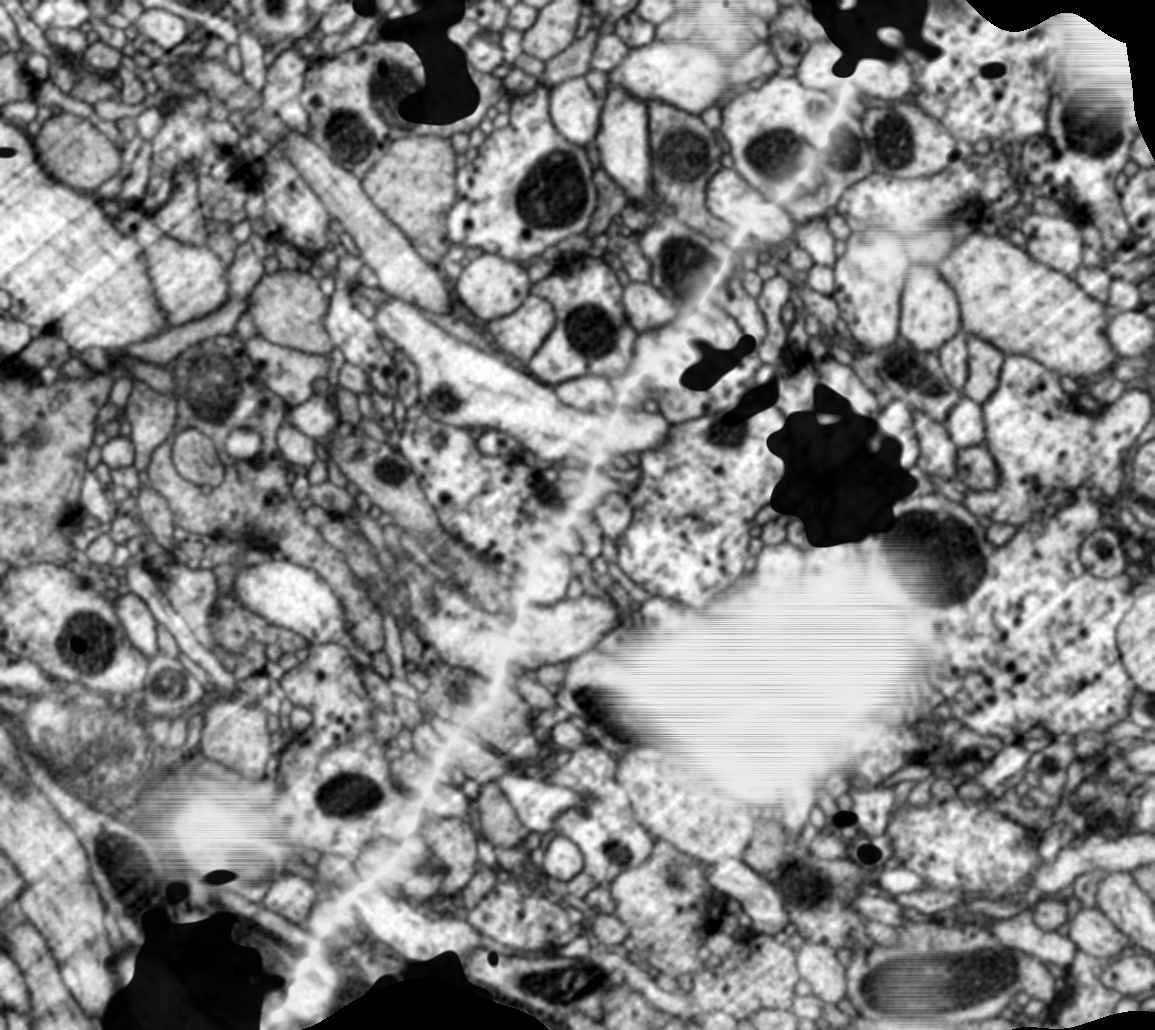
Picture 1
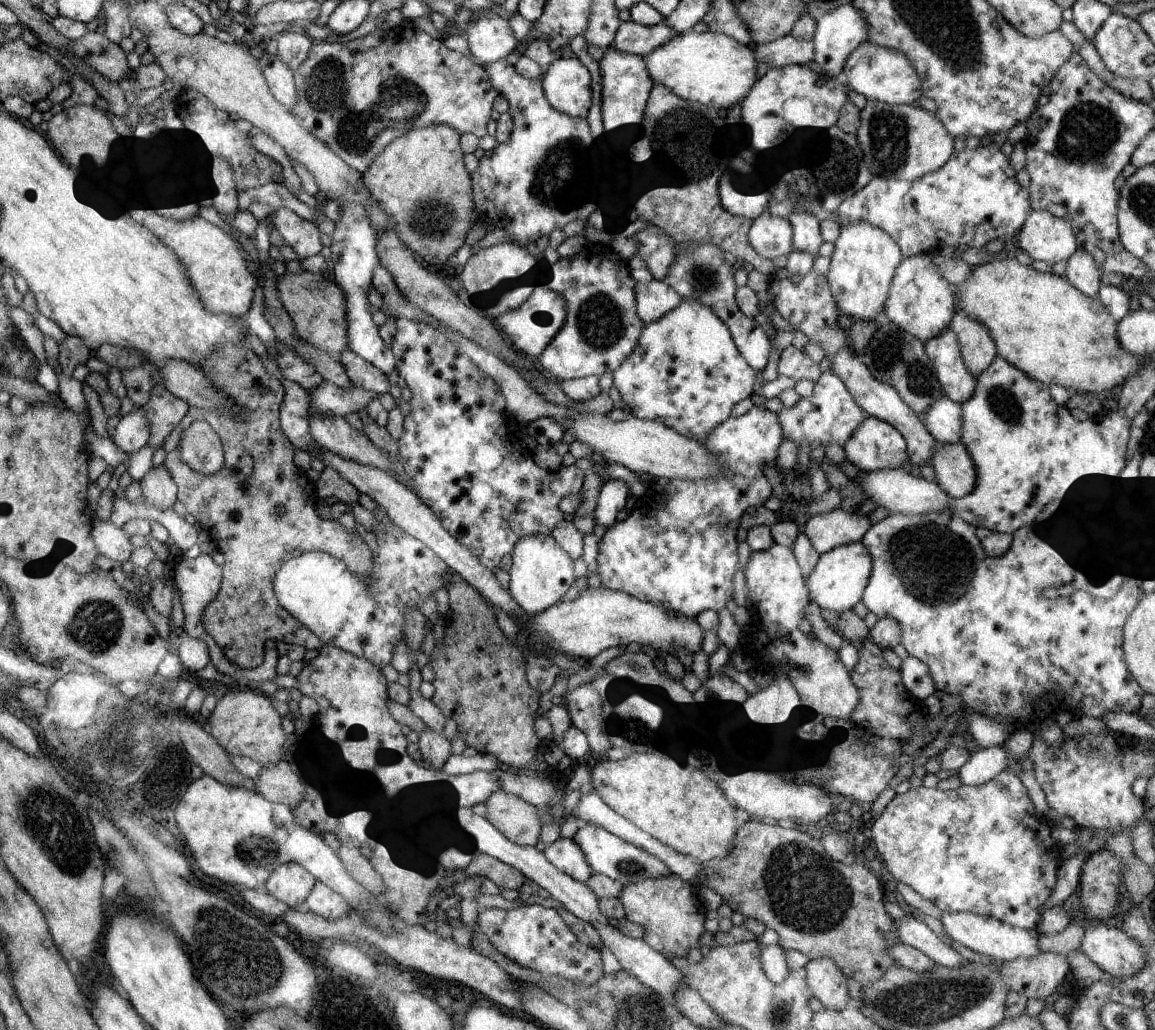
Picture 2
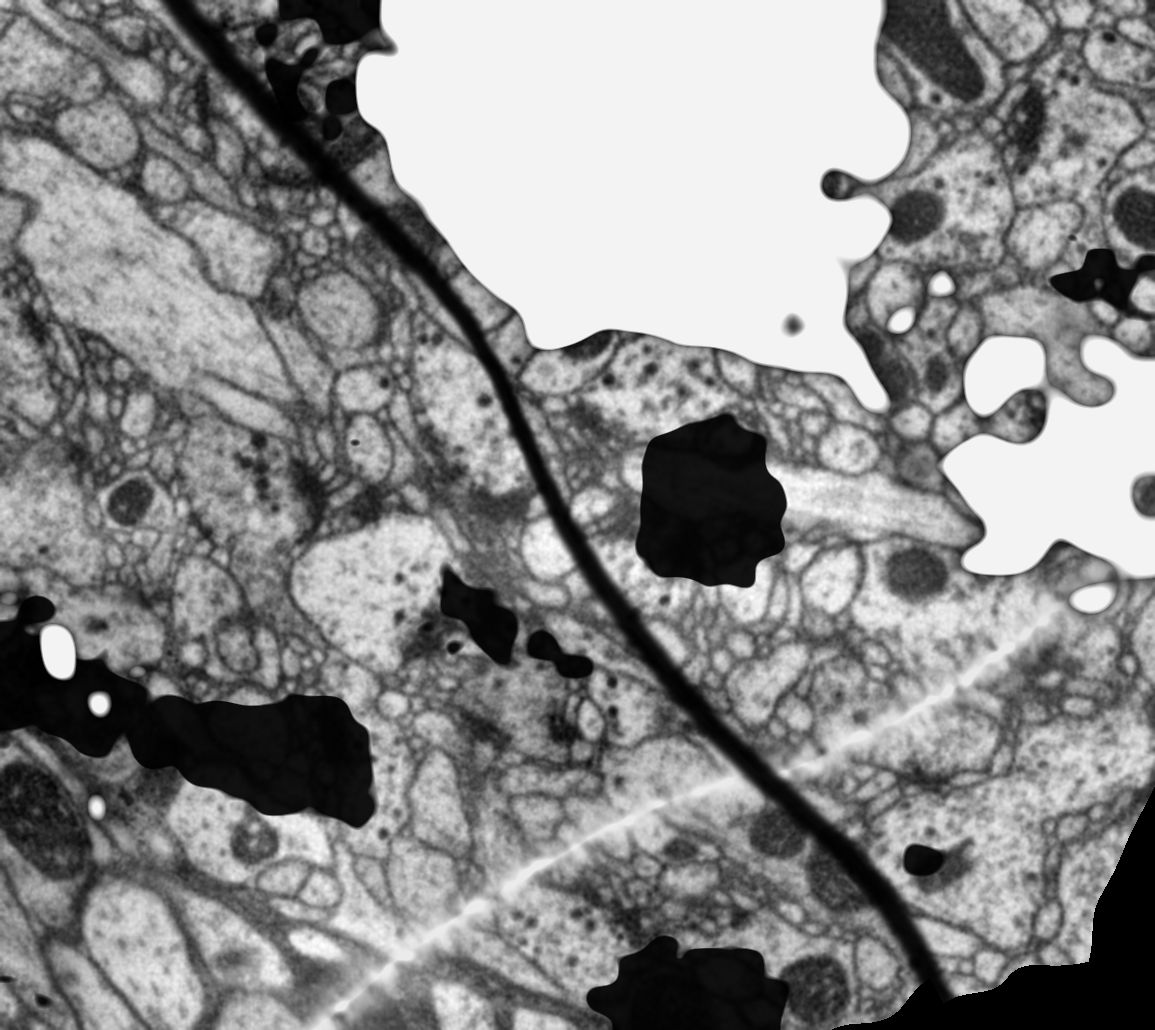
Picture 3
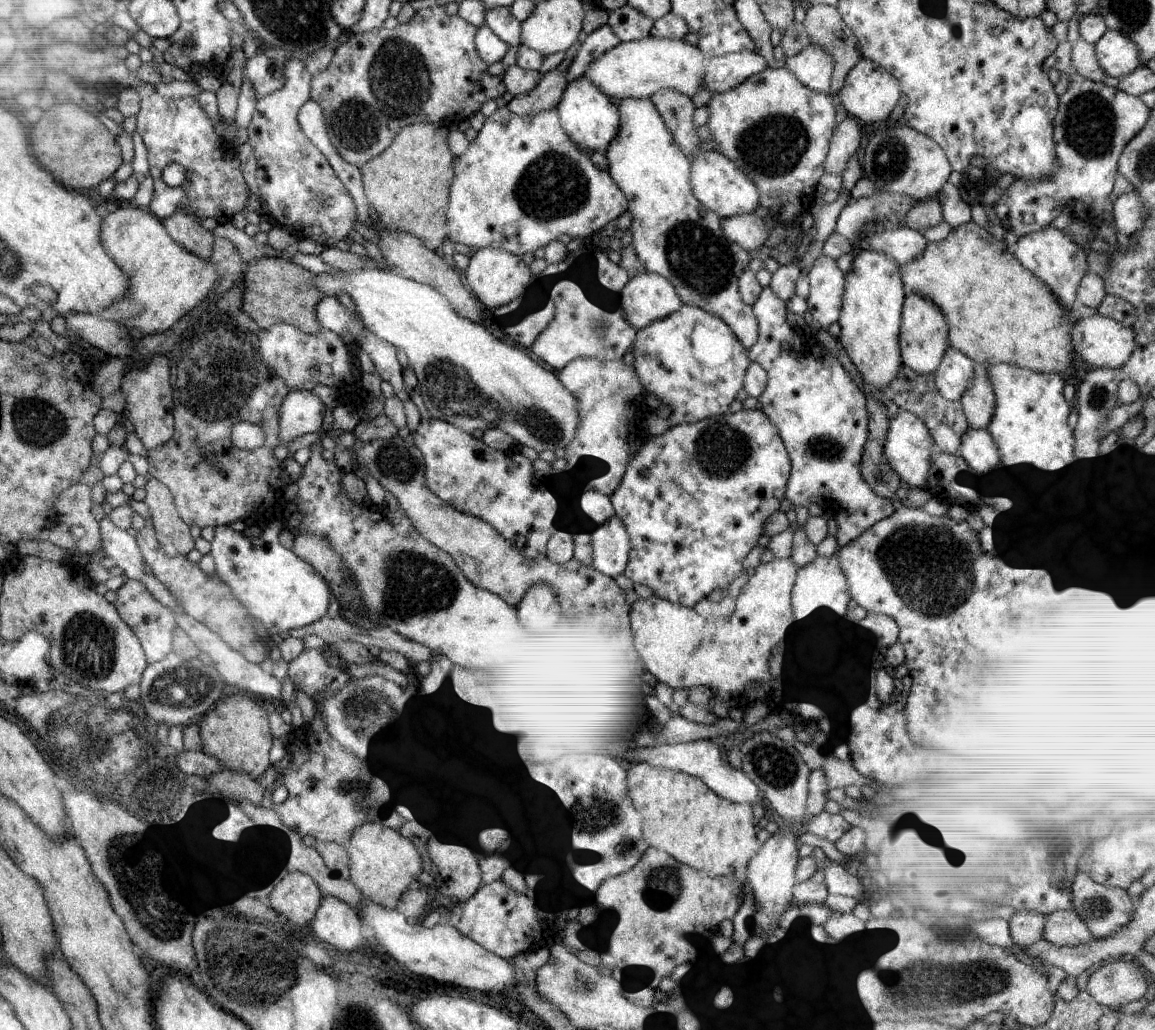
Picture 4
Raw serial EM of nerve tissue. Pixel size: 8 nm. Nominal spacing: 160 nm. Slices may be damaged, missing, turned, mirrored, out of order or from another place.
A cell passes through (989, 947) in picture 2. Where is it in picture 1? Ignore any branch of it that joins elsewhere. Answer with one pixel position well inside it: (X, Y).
(1020, 934)

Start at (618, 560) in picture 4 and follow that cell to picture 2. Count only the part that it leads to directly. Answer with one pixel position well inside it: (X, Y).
(610, 507)

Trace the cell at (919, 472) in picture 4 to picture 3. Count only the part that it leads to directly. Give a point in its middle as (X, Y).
(843, 447)

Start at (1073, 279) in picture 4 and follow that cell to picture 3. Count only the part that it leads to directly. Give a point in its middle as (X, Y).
(1038, 235)

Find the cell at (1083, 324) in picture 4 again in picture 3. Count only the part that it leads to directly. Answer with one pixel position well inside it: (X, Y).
(1134, 335)

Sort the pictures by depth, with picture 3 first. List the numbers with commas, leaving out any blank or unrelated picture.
3, 2, 1, 4

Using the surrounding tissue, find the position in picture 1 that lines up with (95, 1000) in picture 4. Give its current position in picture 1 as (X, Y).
(90, 1009)

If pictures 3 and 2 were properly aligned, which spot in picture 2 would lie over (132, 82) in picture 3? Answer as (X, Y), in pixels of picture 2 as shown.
(119, 93)

